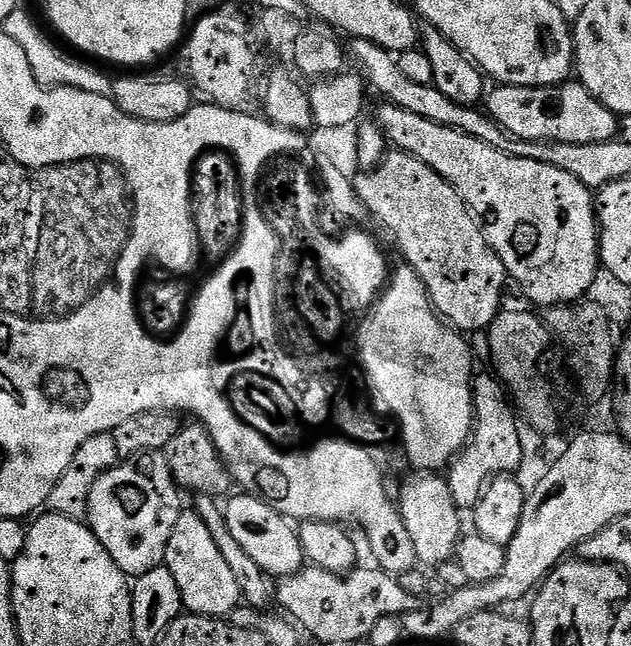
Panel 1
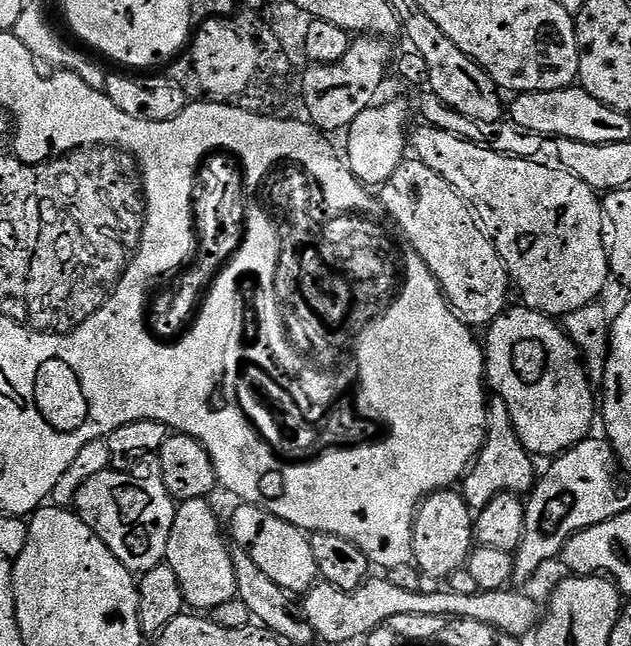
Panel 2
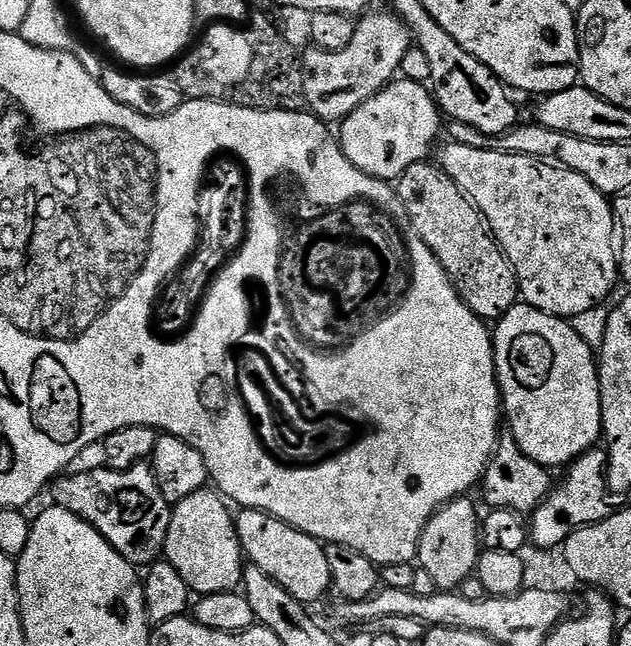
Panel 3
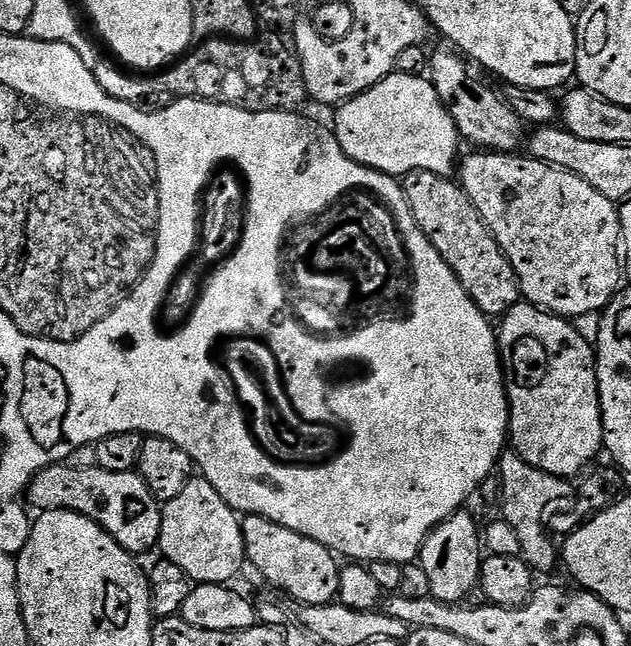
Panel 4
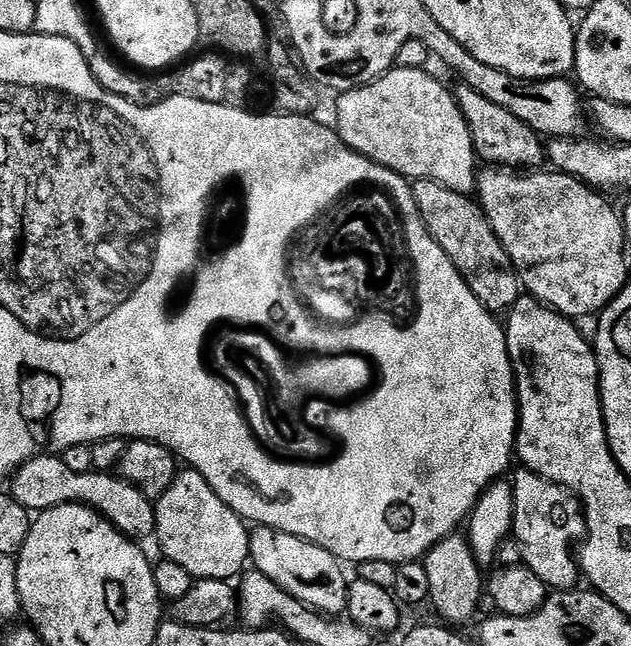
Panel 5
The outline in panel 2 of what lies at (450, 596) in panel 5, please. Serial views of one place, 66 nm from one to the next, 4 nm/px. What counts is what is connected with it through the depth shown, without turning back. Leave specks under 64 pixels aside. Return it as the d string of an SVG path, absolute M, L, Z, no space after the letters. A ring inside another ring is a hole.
M456 490L433 492L416 510L416 524L412 528L412 555L415 567L426 576L432 576L437 582L449 578L468 563L474 547L474 512L464 501L463 495Z

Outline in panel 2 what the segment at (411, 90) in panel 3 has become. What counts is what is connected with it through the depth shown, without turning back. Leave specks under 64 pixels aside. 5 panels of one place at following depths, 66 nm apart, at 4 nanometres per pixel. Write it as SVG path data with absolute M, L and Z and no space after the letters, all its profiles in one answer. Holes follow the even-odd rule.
M392 100L389 104L377 103L371 108L362 110L362 114L354 118L354 122L346 130L347 136L346 163L348 167L360 180L361 185L382 186L394 174L394 170L398 170L398 166L404 163L406 153L409 151L408 108L400 100Z

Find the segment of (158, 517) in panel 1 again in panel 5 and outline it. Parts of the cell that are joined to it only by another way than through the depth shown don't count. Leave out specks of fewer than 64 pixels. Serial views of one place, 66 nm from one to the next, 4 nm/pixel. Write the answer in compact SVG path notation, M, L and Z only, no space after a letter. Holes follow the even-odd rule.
M45 454L27 460L17 468L10 481L10 495L26 509L39 514L48 508L63 504L85 504L106 517L119 532L129 538L151 537L156 531L156 510L153 501L119 475L108 472L83 472L74 474L59 455Z

